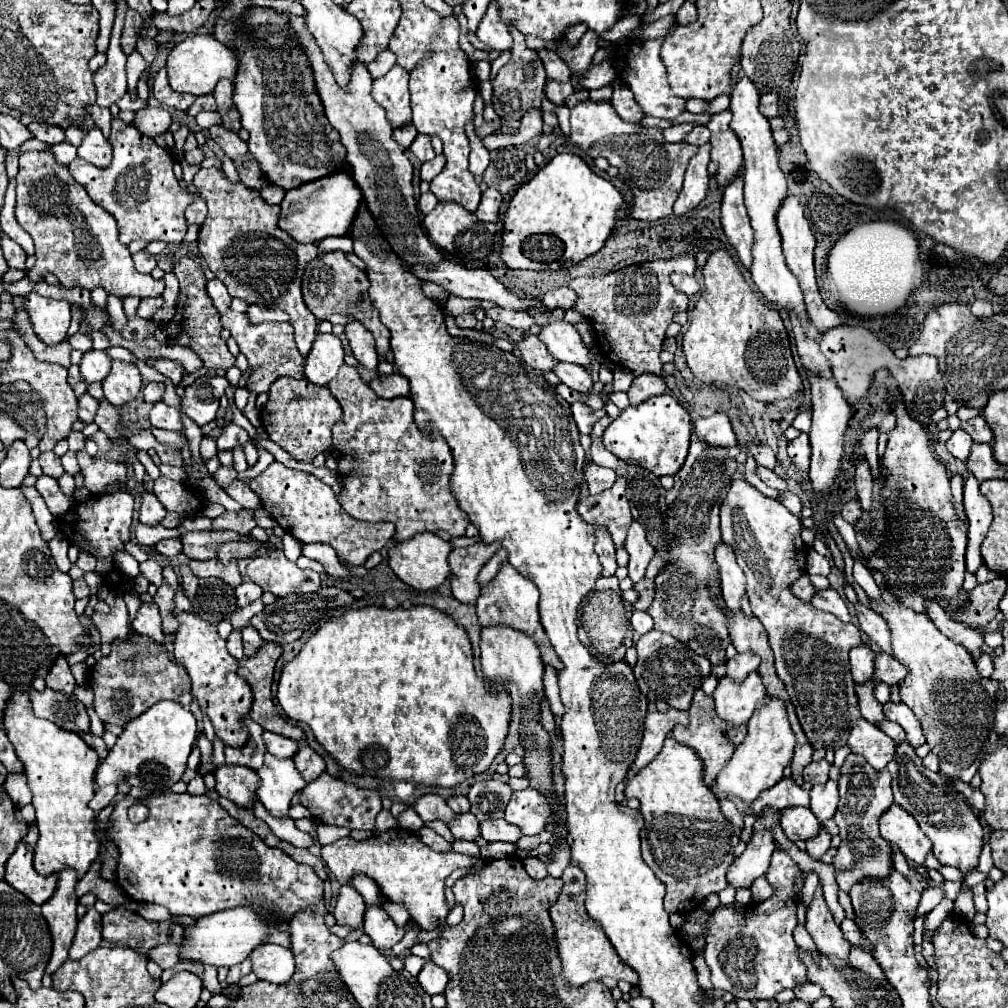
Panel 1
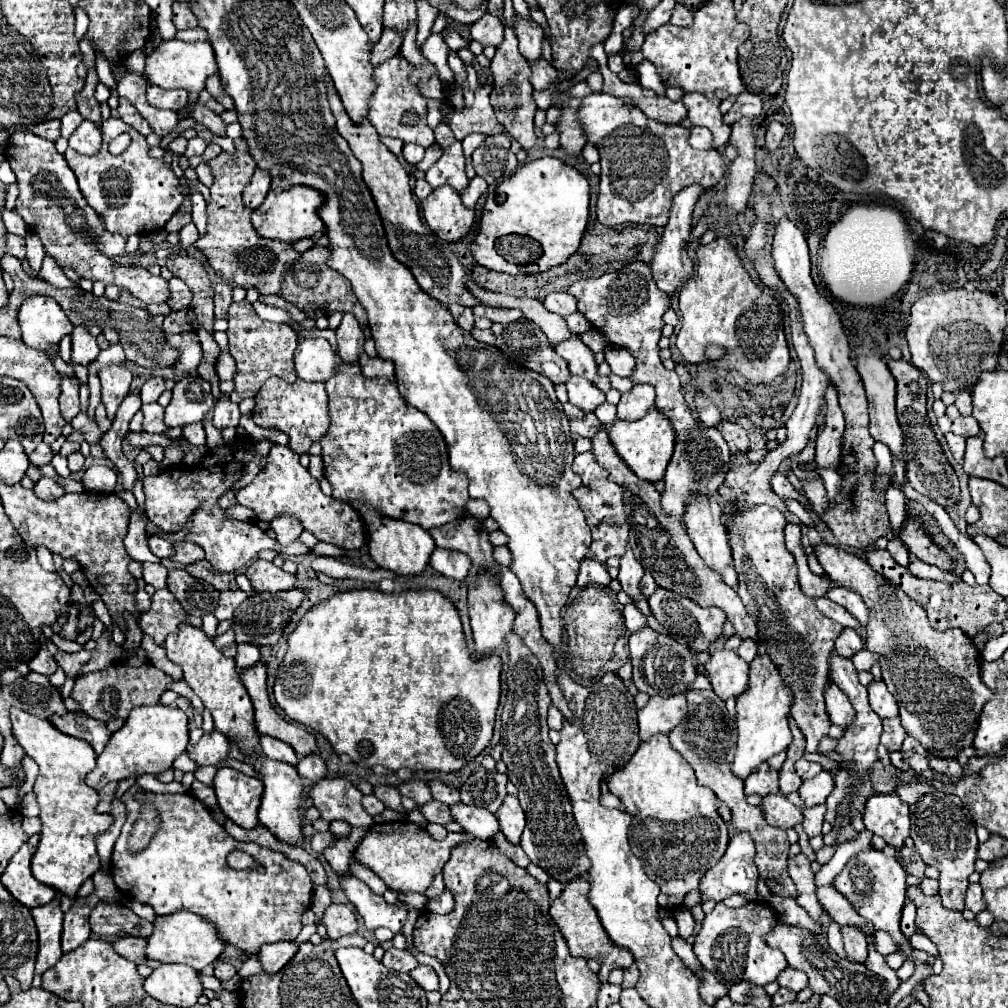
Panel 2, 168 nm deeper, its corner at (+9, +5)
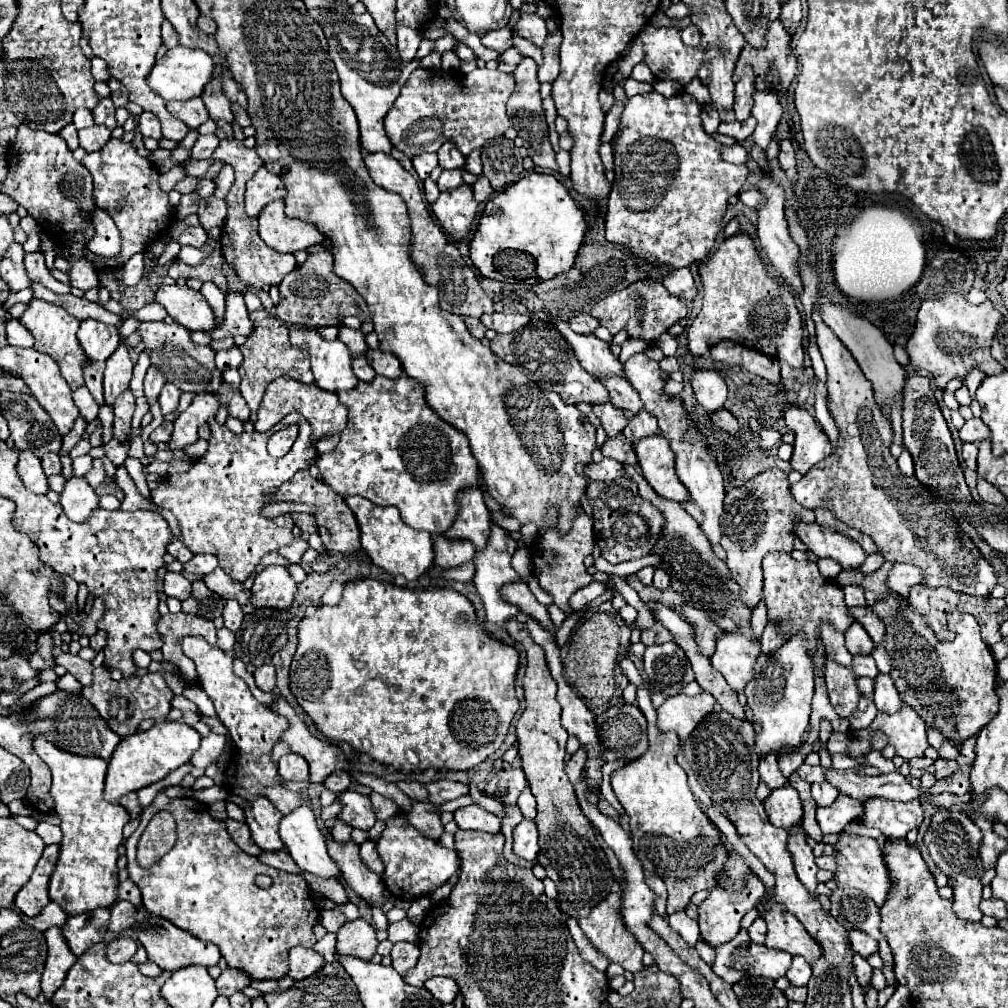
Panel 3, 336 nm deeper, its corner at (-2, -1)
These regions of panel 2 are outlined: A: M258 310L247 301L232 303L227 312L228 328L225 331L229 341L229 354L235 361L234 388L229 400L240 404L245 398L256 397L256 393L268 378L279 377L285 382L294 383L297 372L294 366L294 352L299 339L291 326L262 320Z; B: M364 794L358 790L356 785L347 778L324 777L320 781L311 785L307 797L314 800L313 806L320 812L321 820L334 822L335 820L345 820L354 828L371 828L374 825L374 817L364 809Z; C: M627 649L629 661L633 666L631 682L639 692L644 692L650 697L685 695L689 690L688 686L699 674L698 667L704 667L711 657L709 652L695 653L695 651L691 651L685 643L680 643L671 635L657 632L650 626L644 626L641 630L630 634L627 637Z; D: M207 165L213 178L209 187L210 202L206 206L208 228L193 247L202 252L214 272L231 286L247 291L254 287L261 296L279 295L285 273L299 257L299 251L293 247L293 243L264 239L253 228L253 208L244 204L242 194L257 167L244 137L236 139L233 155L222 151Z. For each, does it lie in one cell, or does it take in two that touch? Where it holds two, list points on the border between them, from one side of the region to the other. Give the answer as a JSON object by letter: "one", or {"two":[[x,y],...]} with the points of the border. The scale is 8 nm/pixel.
{"A":"one","B":"one","C":"one","D":"one"}

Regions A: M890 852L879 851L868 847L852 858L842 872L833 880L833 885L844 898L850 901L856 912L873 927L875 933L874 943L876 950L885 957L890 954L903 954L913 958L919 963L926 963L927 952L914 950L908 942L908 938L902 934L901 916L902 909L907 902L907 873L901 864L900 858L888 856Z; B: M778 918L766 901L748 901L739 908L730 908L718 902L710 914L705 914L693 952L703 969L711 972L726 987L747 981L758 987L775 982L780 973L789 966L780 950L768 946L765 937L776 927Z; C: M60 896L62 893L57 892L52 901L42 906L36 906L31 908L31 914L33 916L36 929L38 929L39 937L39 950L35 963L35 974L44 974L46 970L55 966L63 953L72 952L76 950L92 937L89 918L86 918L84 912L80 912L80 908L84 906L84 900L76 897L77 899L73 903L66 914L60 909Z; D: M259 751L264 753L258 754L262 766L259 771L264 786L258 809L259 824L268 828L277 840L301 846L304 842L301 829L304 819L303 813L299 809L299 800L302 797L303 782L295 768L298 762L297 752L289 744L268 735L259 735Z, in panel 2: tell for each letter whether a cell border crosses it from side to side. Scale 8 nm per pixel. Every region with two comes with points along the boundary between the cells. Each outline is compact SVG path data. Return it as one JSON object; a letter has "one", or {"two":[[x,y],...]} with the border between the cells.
{"A":{"two":[[874,932],[878,930],[885,931],[897,946],[897,953]]},"B":"one","C":{"two":[[64,913],[60,934],[60,947],[63,952]]},"D":{"two":[[263,754],[268,758],[291,763],[294,766]]}}

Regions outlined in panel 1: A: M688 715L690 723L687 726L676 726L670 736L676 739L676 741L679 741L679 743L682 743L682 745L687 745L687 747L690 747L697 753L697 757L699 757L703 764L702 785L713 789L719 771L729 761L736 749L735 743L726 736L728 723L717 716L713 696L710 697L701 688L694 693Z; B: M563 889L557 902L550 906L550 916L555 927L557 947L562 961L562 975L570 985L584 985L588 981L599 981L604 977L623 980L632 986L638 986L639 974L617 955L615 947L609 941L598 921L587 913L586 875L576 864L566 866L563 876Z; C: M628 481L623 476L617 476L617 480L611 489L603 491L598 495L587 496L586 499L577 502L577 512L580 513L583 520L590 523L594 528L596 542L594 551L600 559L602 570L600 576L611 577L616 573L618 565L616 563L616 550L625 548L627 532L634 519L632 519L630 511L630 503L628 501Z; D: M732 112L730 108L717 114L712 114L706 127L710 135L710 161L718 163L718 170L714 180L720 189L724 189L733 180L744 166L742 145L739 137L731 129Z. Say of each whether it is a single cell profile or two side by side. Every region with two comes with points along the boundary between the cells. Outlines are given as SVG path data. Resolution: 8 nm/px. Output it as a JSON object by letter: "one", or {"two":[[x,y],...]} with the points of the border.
{"A":"one","B":"one","C":{"two":[[594,528],[600,527],[609,536],[616,549]]},"D":"one"}

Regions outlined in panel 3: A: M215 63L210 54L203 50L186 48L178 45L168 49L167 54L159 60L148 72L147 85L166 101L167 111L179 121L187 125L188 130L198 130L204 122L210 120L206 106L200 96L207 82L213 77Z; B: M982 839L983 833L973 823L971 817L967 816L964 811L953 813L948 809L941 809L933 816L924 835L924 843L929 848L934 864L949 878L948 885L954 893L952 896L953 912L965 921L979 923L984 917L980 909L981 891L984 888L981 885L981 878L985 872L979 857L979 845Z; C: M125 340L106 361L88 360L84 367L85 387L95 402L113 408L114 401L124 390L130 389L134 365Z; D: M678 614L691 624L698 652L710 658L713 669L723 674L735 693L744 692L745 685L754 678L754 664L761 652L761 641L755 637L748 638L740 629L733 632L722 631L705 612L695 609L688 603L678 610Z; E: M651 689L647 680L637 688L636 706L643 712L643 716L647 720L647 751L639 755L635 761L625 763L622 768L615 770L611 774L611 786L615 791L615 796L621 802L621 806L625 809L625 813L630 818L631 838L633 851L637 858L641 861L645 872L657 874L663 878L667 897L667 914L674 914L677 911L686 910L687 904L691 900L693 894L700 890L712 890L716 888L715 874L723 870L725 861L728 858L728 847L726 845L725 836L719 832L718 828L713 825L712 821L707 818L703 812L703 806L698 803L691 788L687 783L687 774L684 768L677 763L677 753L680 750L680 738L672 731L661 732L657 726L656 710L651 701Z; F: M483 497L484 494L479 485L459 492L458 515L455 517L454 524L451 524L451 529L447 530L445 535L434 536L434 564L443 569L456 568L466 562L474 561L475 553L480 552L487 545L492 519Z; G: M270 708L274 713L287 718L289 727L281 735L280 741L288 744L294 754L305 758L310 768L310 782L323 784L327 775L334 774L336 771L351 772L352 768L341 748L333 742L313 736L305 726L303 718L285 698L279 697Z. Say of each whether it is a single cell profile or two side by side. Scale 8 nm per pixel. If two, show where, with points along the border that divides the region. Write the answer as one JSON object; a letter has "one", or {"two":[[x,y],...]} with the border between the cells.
{"A":{"two":[[199,97],[182,100],[166,101]]},"B":"one","C":{"two":[[106,361],[102,379],[104,404]]},"D":{"two":[[722,631],[715,636],[715,648],[710,657]]},"E":"one","F":{"two":[[443,536],[449,539],[467,540],[474,546],[476,551]]},"G":"one"}

